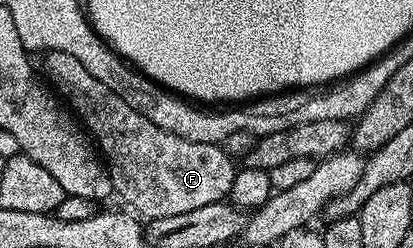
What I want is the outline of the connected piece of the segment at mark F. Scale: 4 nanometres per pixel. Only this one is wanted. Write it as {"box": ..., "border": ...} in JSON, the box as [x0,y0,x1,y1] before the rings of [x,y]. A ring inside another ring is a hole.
{"box":[41,50,236,221],"border":[[[51,50],[41,60],[46,67],[45,79],[92,137],[101,159],[110,170],[117,199],[122,199],[127,209],[151,221],[169,218],[171,214],[188,214],[188,210],[229,197],[236,164],[221,144],[188,142],[188,138],[176,138],[176,134],[160,130],[156,122],[136,111],[116,90],[104,86],[100,78],[92,78],[72,54]]]}

